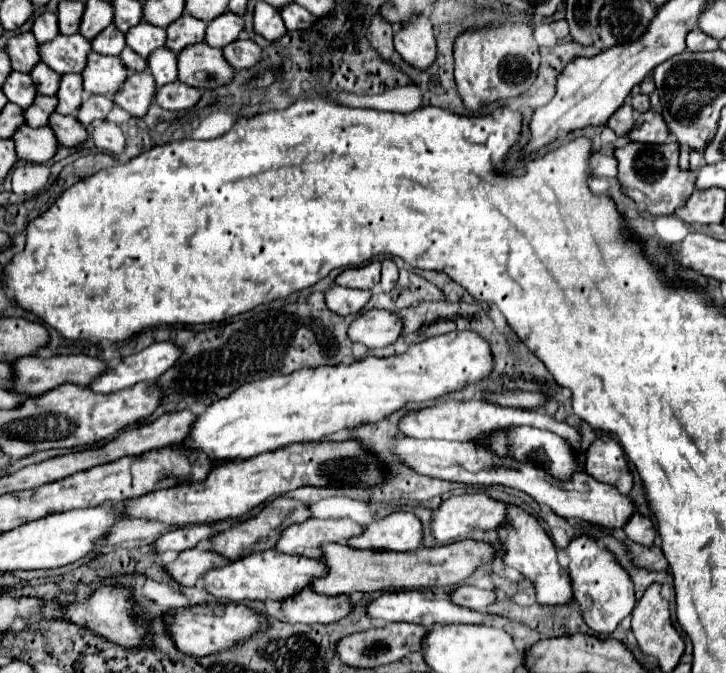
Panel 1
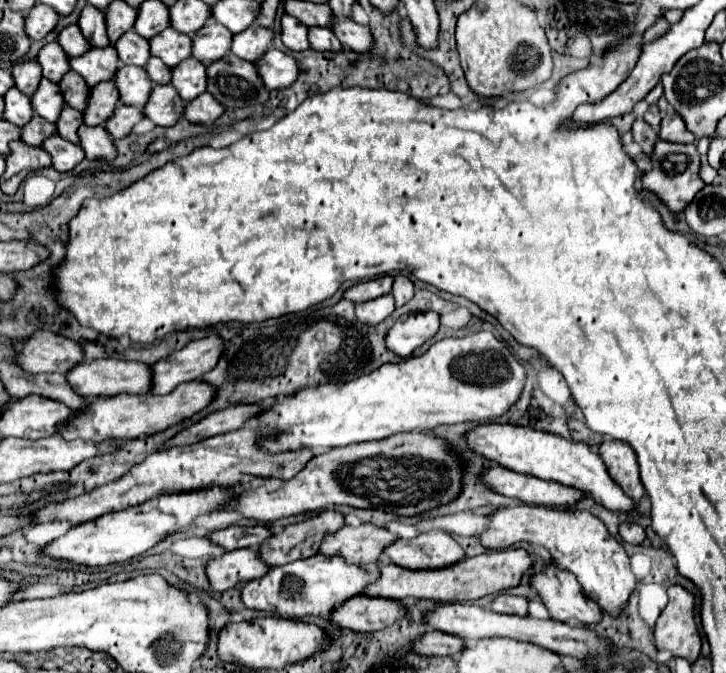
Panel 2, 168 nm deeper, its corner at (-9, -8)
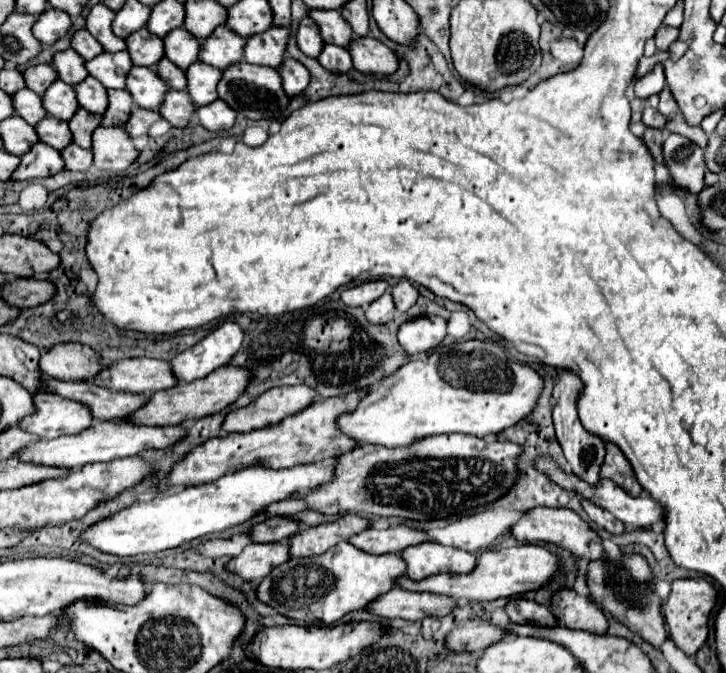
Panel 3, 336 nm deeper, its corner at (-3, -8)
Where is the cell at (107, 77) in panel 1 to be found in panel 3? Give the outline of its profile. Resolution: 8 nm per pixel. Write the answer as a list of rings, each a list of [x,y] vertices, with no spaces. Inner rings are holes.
[[[135,66],[129,72],[127,90],[131,92],[137,106],[151,110],[159,110],[165,100],[165,94],[169,92],[167,84],[159,80],[159,74],[153,68],[143,68],[143,66]]]

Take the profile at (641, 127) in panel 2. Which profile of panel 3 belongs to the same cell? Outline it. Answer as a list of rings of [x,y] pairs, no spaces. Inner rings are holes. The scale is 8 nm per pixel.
[[[647,128],[643,140],[645,140],[645,144],[647,144],[654,163],[657,162],[665,165],[663,160],[663,132],[655,128]]]

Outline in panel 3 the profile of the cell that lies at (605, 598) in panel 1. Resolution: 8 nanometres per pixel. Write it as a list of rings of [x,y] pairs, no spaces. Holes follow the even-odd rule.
[[[543,506],[533,508],[529,514],[525,514],[519,522],[513,524],[511,534],[521,542],[537,542],[537,544],[543,542],[543,544],[559,544],[563,548],[569,548],[581,560],[581,564],[605,556],[599,536],[587,526],[587,522],[581,520],[579,514],[567,508],[543,508]]]

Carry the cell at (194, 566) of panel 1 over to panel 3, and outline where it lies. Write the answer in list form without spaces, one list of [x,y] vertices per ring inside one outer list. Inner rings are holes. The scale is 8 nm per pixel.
[[[287,542],[273,544],[249,544],[239,556],[235,556],[227,568],[245,580],[263,580],[273,566],[279,566],[291,558]]]

